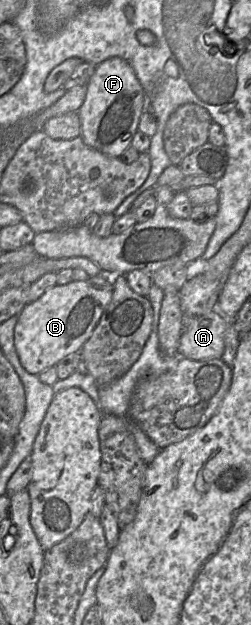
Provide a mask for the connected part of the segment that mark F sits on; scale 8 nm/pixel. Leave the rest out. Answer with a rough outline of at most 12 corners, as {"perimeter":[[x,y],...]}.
{"perimeter":[[121,57],[96,66],[78,111],[88,146],[118,158],[148,98]]}

